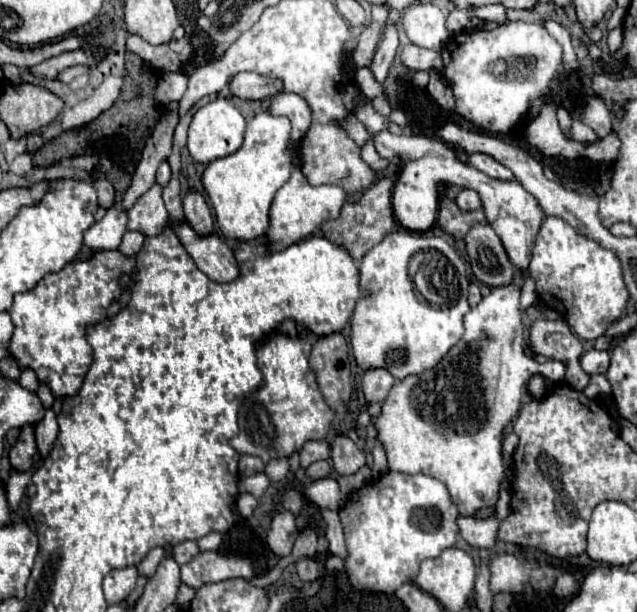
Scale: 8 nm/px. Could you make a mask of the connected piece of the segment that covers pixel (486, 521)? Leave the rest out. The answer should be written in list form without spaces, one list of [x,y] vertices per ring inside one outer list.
[[[496,512],[476,518],[476,516],[458,516],[456,518],[460,536],[476,548],[492,548],[496,544],[496,530],[498,530],[498,516]]]

